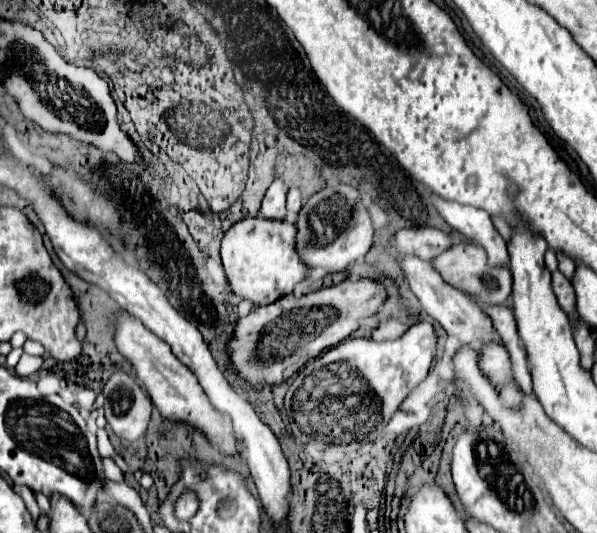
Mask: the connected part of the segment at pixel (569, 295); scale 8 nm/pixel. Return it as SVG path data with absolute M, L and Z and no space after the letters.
M554 272L552 276L552 286L554 286L554 294L562 306L564 312L568 312L568 316L572 318L574 310L576 310L576 298L574 298L574 288L572 284L564 278L562 272Z

